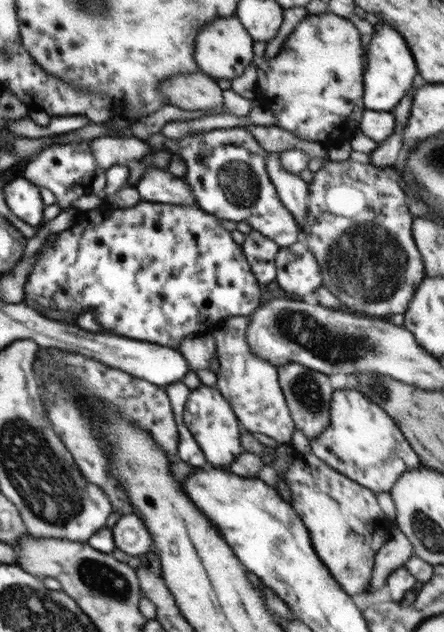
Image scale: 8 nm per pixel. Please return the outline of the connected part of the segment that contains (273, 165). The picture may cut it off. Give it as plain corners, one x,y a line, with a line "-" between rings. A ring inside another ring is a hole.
269,152
265,157
265,165
280,201
296,218
299,231
305,231
308,215
308,183
304,182
300,175
290,173
283,166
278,152

